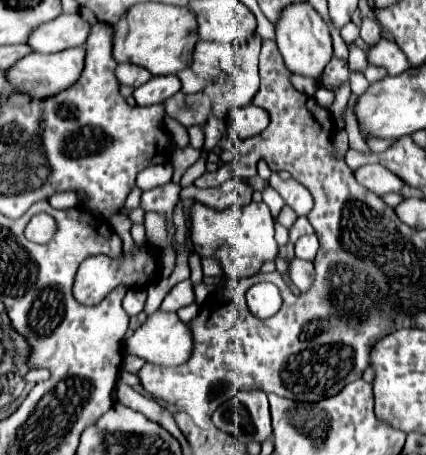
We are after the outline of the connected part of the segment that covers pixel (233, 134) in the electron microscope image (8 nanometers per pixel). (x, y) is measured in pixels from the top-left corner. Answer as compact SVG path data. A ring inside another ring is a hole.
M256 105L236 107L226 117L228 123L228 141L236 143L238 139L248 139L258 135L270 123L268 113Z

